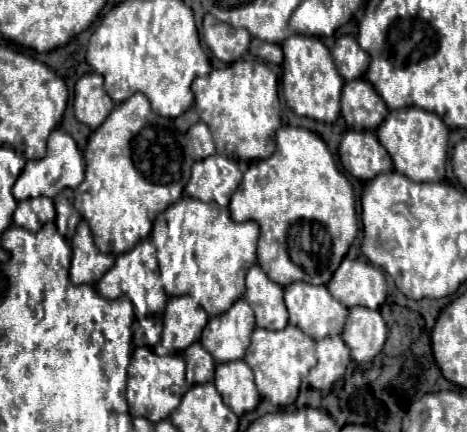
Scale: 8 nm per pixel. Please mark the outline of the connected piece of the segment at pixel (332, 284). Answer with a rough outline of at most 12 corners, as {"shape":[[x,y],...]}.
{"shape":[[344,258],[328,290],[346,308],[376,310],[386,278],[368,262]]}

